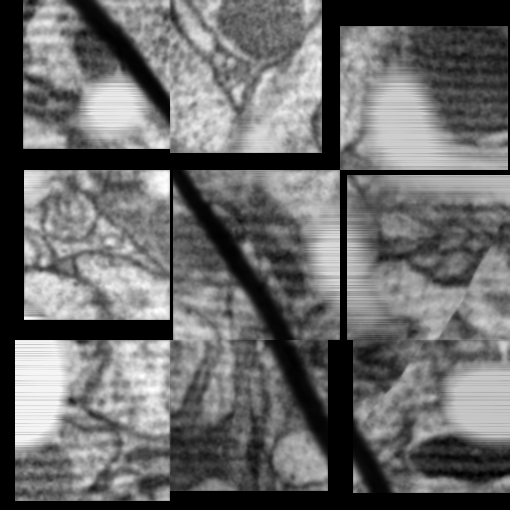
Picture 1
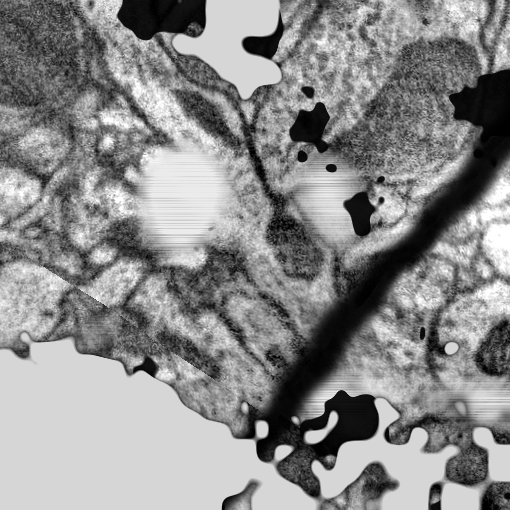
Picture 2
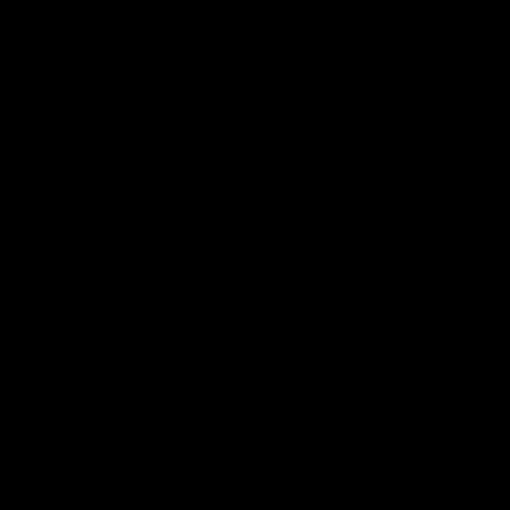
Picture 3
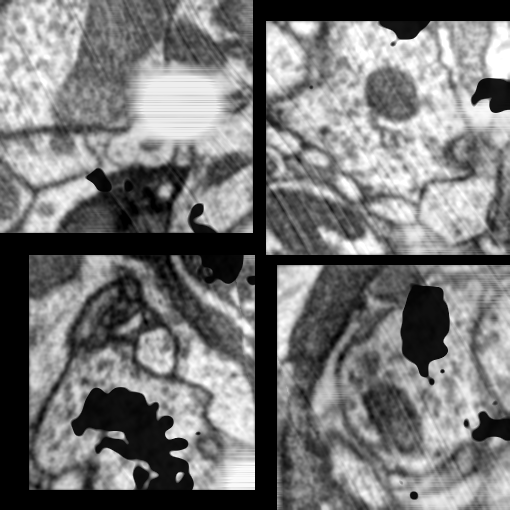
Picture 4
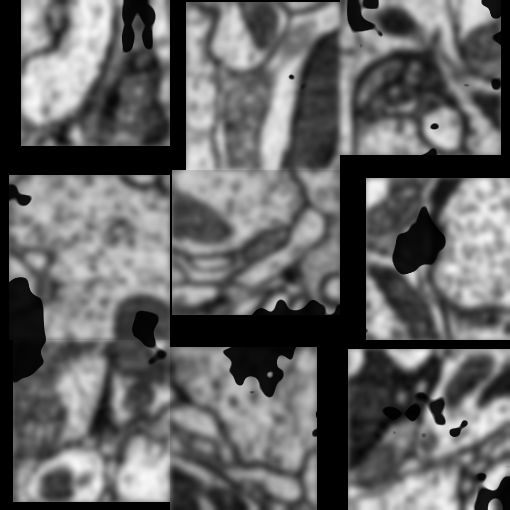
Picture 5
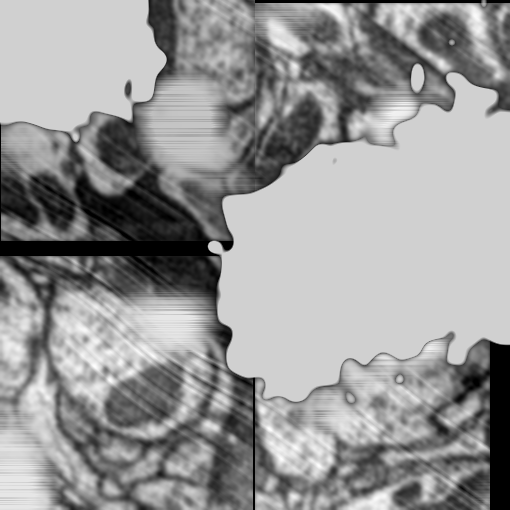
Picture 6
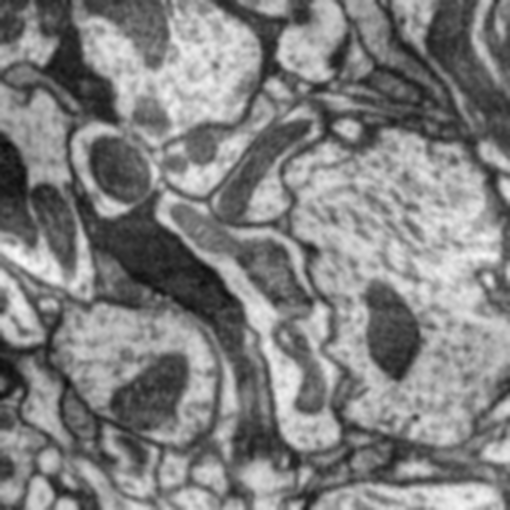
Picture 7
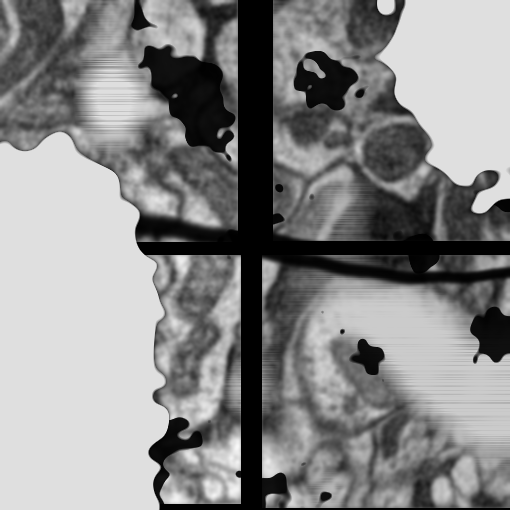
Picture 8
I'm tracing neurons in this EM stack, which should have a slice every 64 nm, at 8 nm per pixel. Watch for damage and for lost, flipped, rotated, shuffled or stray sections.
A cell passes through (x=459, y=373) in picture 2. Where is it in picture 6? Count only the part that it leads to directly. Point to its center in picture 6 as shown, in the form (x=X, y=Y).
(x=16, y=314)

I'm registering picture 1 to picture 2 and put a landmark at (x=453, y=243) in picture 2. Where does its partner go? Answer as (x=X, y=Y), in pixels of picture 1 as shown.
(x=71, y=243)

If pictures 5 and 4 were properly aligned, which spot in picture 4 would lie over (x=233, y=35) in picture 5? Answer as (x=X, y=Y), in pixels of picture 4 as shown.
(x=245, y=412)

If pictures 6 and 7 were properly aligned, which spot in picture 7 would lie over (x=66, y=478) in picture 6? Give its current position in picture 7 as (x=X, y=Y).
(x=74, y=469)

